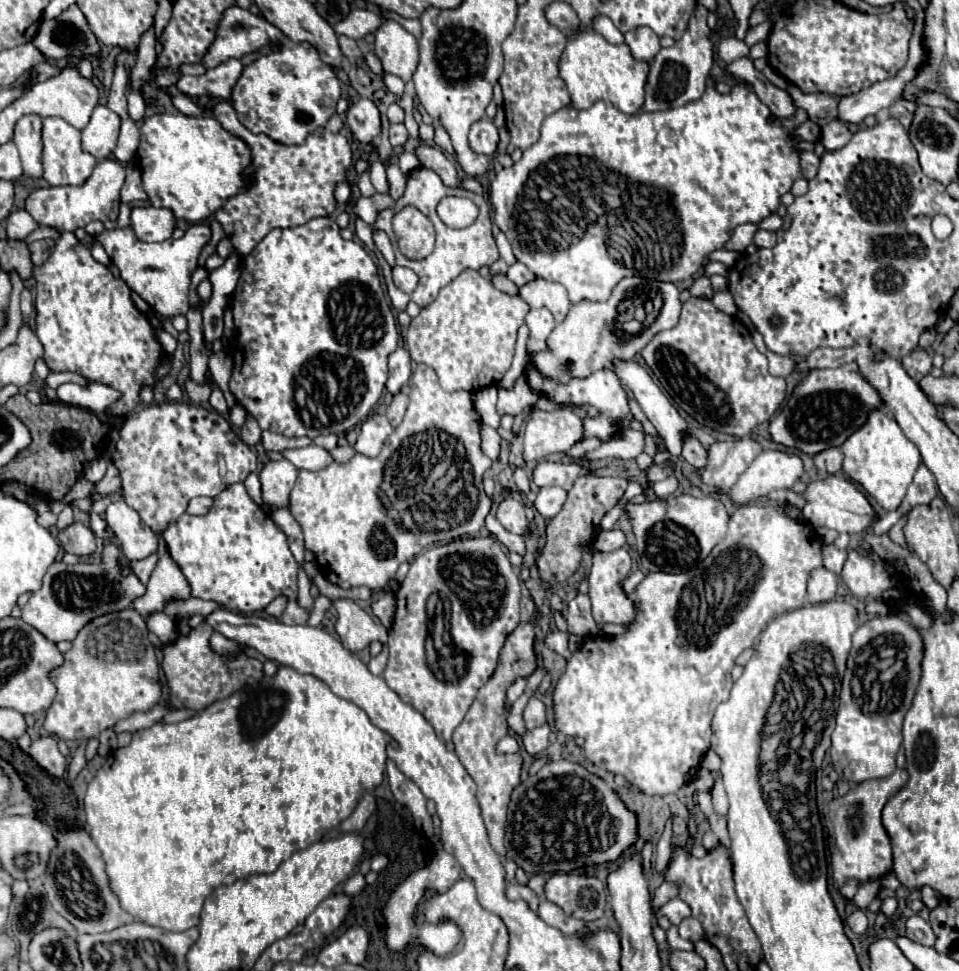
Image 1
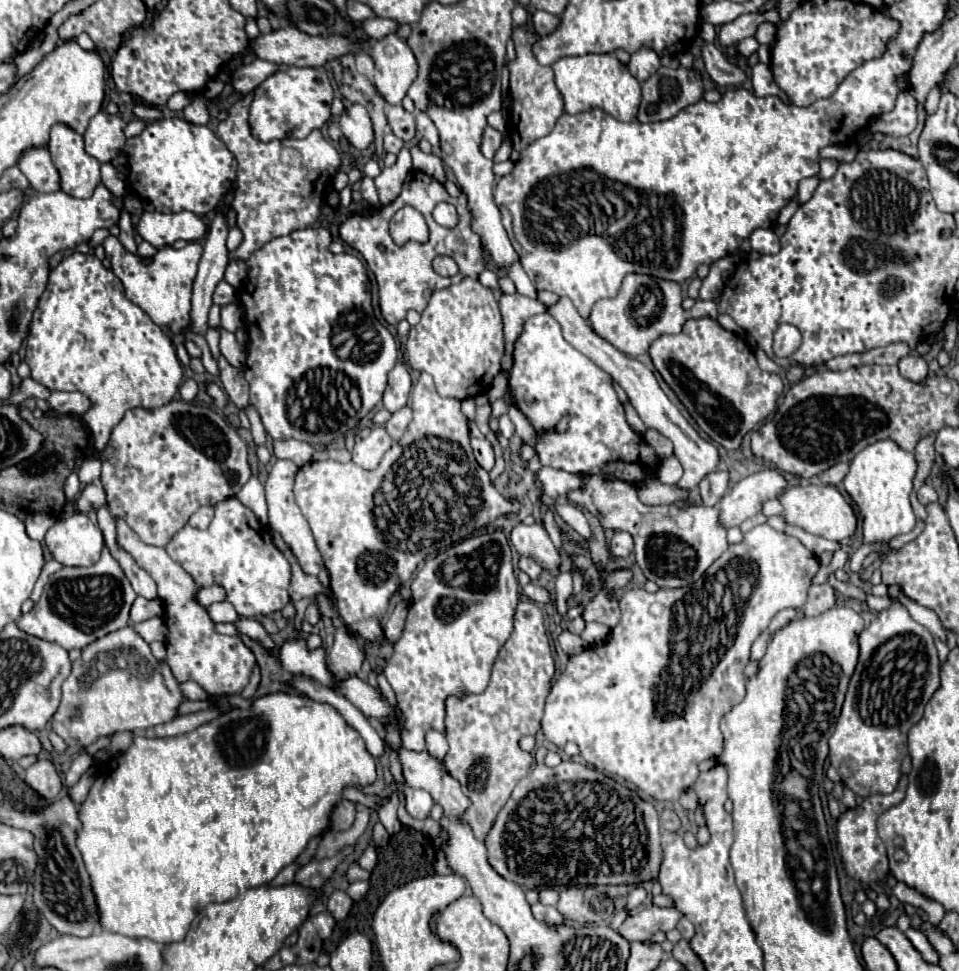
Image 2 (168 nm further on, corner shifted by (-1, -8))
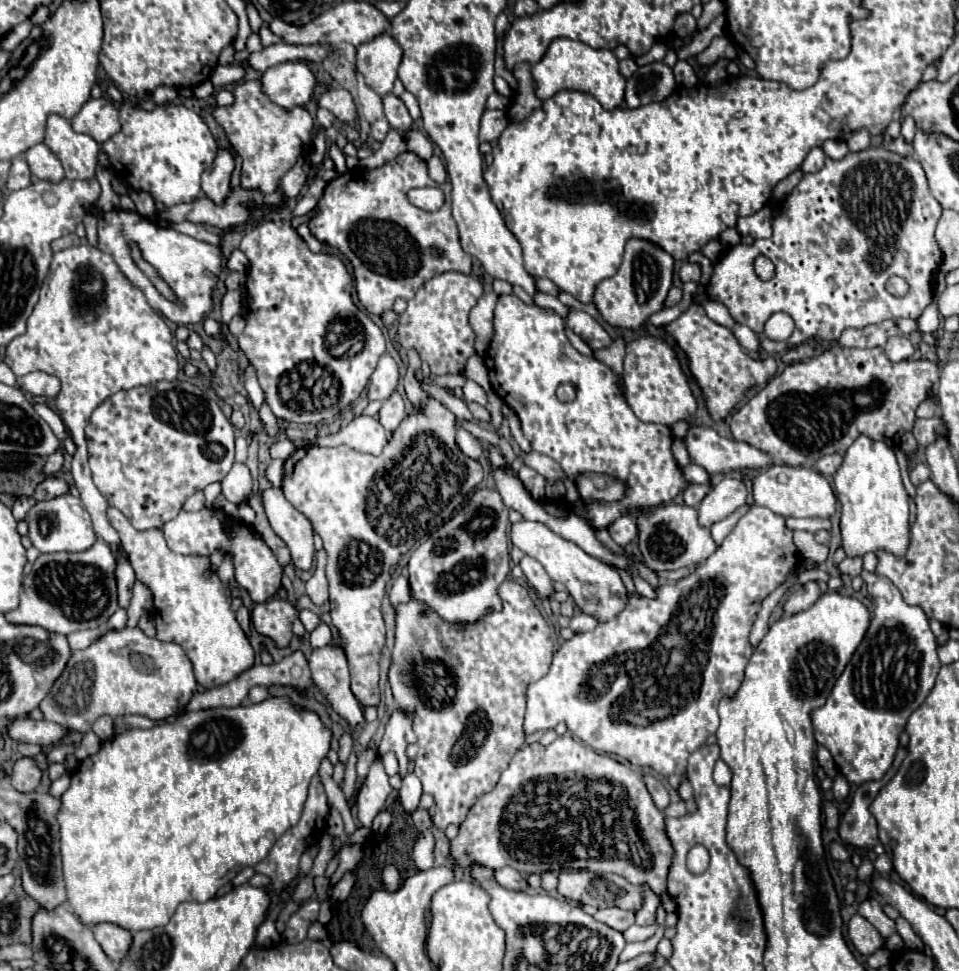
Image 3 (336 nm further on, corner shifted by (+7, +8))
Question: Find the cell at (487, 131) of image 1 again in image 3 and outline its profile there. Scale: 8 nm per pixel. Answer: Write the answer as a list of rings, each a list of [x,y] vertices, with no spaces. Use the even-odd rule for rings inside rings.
[[[484,110],[480,120],[480,140],[482,142],[494,142],[508,126],[510,118],[506,110]]]

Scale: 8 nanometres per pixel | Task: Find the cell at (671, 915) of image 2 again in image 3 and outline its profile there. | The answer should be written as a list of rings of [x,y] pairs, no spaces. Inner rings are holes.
[[[606,908],[606,910],[598,910],[594,914],[594,920],[602,922],[618,932],[624,932],[628,928],[628,924],[634,924],[634,912],[626,912],[620,908]]]

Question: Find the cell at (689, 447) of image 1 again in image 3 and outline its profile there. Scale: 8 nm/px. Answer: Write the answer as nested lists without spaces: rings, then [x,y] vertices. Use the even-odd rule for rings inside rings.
[[[692,484],[684,494],[682,494],[682,498],[684,498],[684,504],[686,506],[698,506],[700,502],[702,502],[702,498],[706,496],[706,492],[708,492],[708,484],[702,484],[702,486],[698,486],[698,484]]]

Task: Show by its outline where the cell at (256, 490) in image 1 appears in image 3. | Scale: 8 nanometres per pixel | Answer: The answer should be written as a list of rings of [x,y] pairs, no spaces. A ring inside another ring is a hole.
[[[234,464],[230,468],[222,480],[222,494],[234,504],[252,496],[252,478],[246,464]]]

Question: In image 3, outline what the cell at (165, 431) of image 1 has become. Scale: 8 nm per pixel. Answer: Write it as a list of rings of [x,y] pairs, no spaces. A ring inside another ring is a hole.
[[[158,382],[148,386],[138,386],[130,390],[120,390],[108,400],[104,400],[92,414],[86,426],[88,442],[88,464],[92,478],[106,502],[118,508],[136,530],[160,528],[170,522],[186,502],[198,490],[204,490],[212,482],[220,482],[234,464],[234,426],[222,414],[216,398],[200,390],[190,382]],[[218,442],[222,446],[220,458],[202,452],[202,446]]]

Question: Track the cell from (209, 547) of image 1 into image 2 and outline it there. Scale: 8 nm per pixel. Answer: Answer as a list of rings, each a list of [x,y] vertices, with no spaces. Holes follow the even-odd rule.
[[[226,498],[216,504],[216,516],[206,530],[184,526],[166,546],[172,560],[192,576],[200,588],[214,584],[226,590],[226,600],[236,608],[238,616],[254,618],[282,610],[288,602],[290,564],[274,546],[266,526],[258,526],[256,516],[238,498]]]

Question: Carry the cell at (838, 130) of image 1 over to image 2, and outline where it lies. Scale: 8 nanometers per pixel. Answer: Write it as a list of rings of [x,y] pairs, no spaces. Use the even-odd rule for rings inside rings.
[[[820,160],[820,178],[822,180],[826,180],[826,178],[830,178],[830,176],[834,176],[834,172],[836,172],[836,168],[838,168],[838,160]]]

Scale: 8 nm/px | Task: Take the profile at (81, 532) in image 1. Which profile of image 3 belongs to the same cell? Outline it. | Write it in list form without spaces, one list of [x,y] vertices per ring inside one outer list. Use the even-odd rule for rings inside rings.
[[[62,494],[62,496],[52,498],[52,500],[36,502],[28,510],[26,522],[30,526],[28,538],[32,540],[32,544],[42,554],[52,554],[52,552],[84,552],[84,550],[88,550],[98,540],[98,536],[96,536],[96,532],[92,528],[90,514],[86,512],[82,500],[72,496],[72,494]]]

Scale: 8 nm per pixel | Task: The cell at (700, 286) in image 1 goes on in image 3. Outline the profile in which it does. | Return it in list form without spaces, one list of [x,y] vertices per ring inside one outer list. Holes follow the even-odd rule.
[[[684,262],[680,268],[680,280],[682,282],[698,282],[700,280],[700,266],[692,262]]]

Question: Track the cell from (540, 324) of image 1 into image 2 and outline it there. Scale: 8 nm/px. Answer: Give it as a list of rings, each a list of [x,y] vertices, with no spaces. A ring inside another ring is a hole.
[[[544,312],[524,322],[524,332],[514,344],[514,364],[508,372],[508,384],[514,404],[542,436],[536,444],[536,454],[544,466],[582,474],[614,474],[632,484],[656,474],[658,460],[644,438],[628,426],[612,376],[572,348],[562,338],[560,324],[550,314]],[[562,416],[570,416],[566,434],[554,430]]]

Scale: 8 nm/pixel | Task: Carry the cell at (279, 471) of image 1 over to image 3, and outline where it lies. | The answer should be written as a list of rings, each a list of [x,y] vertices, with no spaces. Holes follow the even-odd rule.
[[[268,488],[262,492],[262,504],[270,520],[272,530],[286,542],[292,554],[292,564],[298,570],[310,570],[314,560],[312,524],[302,512],[298,512],[282,494],[280,488]]]

